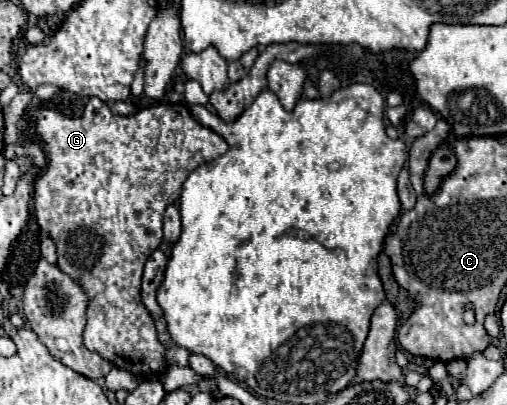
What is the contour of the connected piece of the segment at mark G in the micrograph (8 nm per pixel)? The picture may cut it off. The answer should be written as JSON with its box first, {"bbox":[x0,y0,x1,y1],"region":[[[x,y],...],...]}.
{"bbox":[28,98,228,380],"region":[[[90,98],[82,116],[64,114],[64,110],[54,106],[40,106],[30,114],[28,134],[42,142],[48,158],[46,170],[34,180],[34,210],[38,224],[48,228],[56,242],[56,266],[88,296],[84,346],[104,356],[104,360],[110,360],[114,366],[134,374],[138,380],[164,374],[168,368],[164,358],[166,348],[158,340],[156,324],[140,298],[142,270],[148,256],[162,242],[164,210],[180,198],[186,174],[222,156],[228,150],[226,140],[202,126],[184,102],[166,102],[138,110],[130,116],[118,116],[112,114],[100,98]]]}

